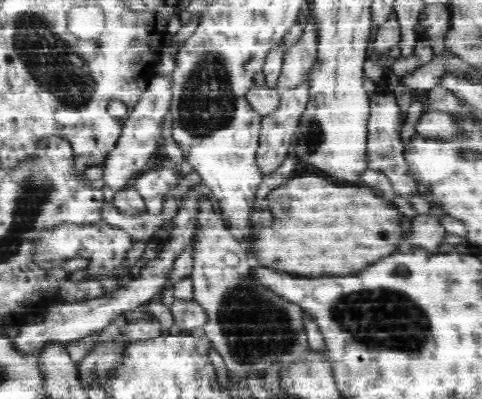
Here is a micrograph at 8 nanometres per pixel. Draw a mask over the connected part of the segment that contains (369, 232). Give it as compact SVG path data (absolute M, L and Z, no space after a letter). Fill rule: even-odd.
M318 175L296 177L283 185L259 202L262 205L254 206L248 217L247 252L257 265L262 263L264 267L302 277L350 275L398 251L402 243L400 211L370 189L336 185ZM270 201L276 203L276 219L272 217Z

